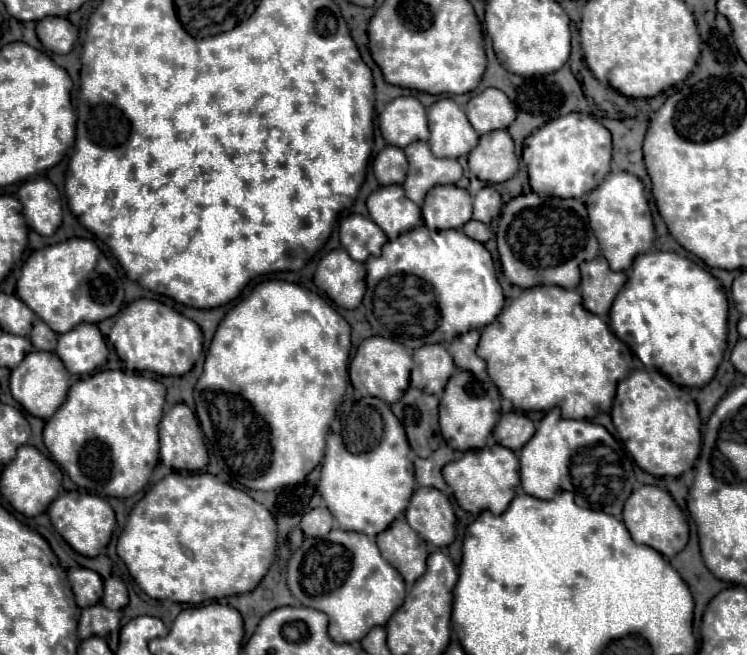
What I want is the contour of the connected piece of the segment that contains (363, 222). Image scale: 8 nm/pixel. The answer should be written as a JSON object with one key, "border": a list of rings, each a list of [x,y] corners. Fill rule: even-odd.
{"border":[[[349,215],[341,221],[339,227],[341,245],[349,255],[357,261],[365,261],[369,255],[381,255],[381,247],[385,245],[385,233],[363,215]]]}

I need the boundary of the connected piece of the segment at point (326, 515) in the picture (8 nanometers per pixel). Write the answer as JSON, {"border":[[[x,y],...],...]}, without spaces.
{"border":[[[317,507],[305,513],[301,519],[301,531],[307,537],[325,537],[333,529],[333,525],[335,525],[335,519],[327,507]]]}

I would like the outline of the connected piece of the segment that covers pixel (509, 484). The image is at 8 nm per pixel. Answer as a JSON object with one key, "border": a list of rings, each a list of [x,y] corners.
{"border":[[[491,443],[483,449],[467,451],[459,461],[453,461],[443,467],[443,477],[449,487],[455,491],[457,503],[469,513],[481,513],[483,509],[501,515],[505,507],[517,493],[519,487],[519,459],[507,447]]]}

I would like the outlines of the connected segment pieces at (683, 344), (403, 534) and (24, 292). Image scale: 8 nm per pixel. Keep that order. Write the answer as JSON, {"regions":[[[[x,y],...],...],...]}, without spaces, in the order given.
{"regions":[[[[671,251],[639,255],[632,266],[625,287],[611,305],[613,333],[635,351],[645,367],[655,365],[673,383],[681,387],[707,385],[717,373],[727,341],[727,295],[721,281]]],[[[403,517],[395,519],[383,533],[377,535],[377,547],[405,579],[407,585],[425,573],[427,543],[405,523]]],[[[67,239],[35,251],[23,265],[17,295],[55,333],[65,333],[77,323],[99,323],[115,315],[123,301],[123,283],[117,269],[89,239]]]]}

